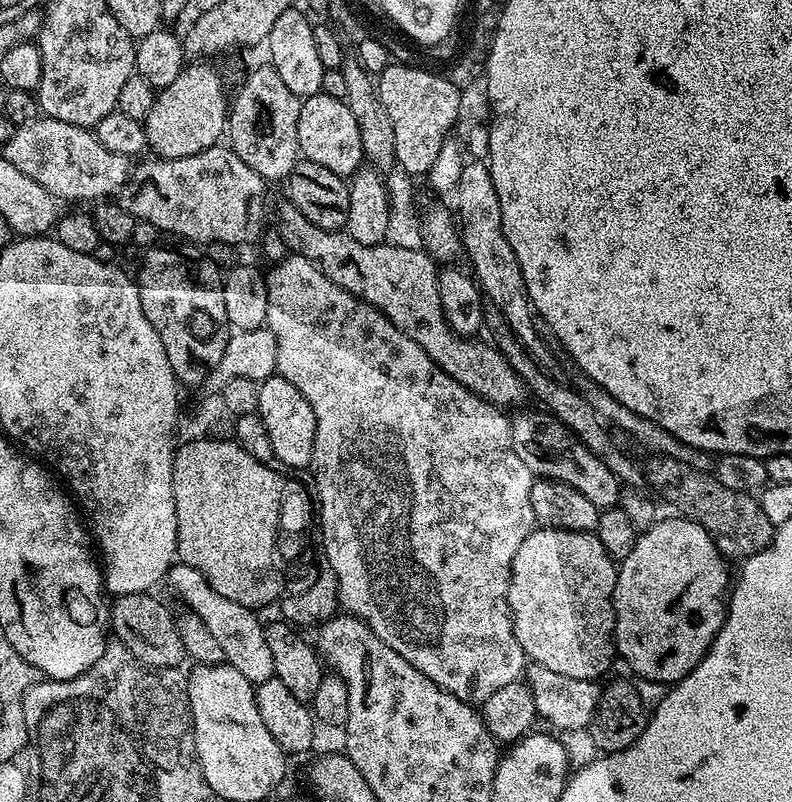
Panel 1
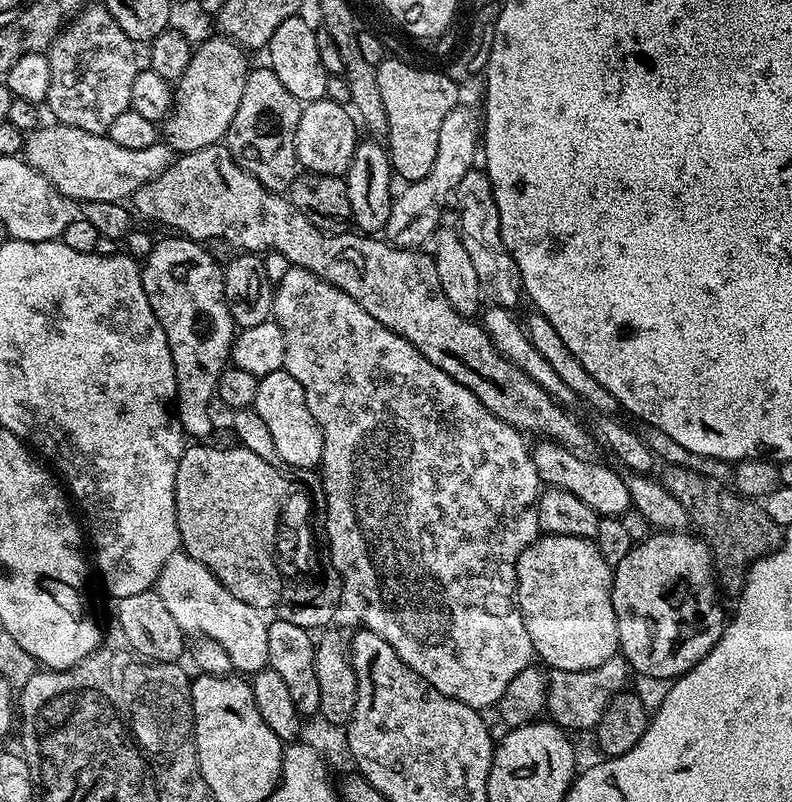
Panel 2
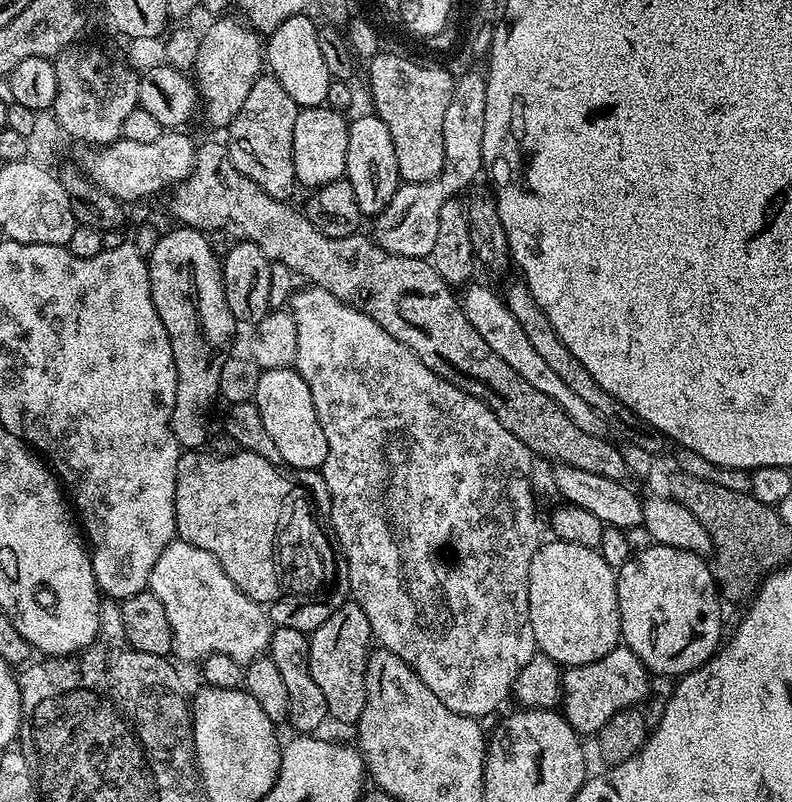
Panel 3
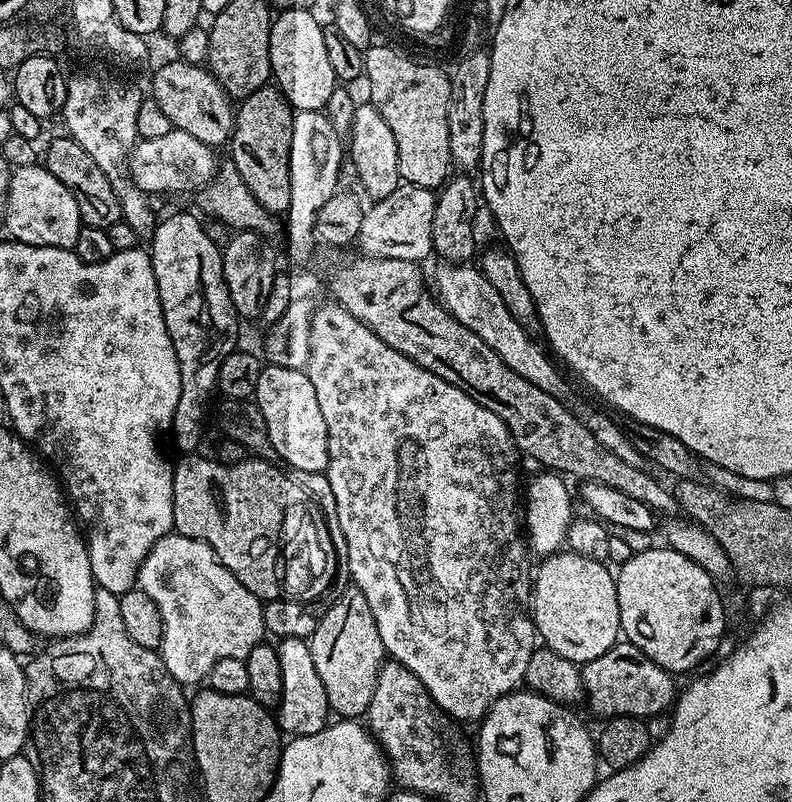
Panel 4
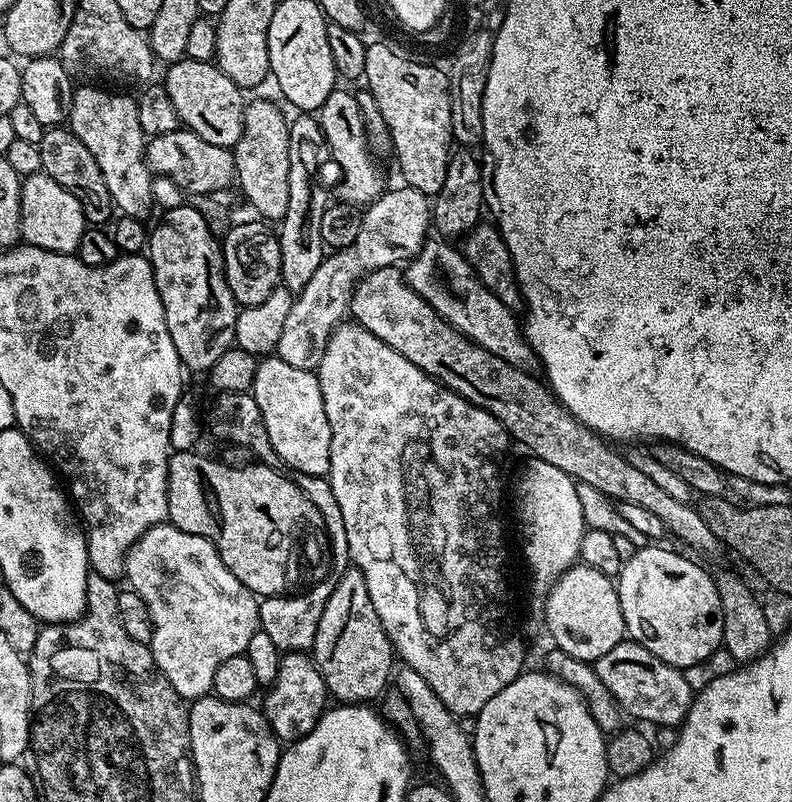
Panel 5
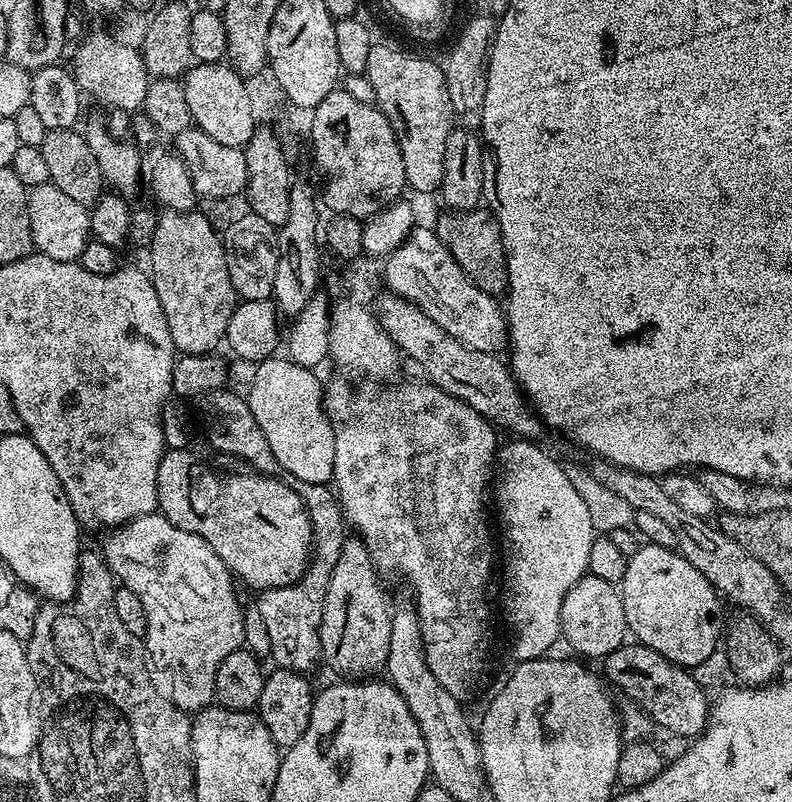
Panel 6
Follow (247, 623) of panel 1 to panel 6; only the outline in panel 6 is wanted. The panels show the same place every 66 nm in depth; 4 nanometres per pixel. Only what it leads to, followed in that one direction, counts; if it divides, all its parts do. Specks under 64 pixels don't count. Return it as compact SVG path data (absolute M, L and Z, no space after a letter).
M140 516L128 524L109 531L102 555L108 569L123 587L134 590L146 610L144 647L151 671L159 681L158 687L175 708L195 714L213 703L216 694L218 666L244 644L244 608L236 597L237 585L228 567L198 534L178 530L165 516Z

